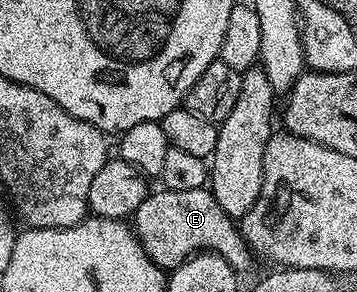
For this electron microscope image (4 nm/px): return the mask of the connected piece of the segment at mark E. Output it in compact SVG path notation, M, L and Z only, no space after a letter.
M165 188L147 193L144 204L132 216L134 234L144 252L163 272L174 270L189 260L191 254L219 254L235 272L243 272L256 262L244 240L239 223L216 204L216 196L203 188L192 192L172 192Z

